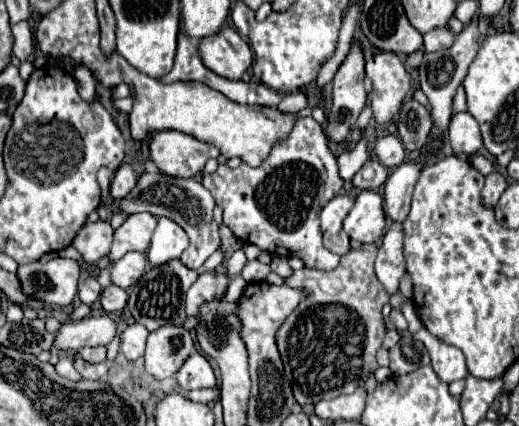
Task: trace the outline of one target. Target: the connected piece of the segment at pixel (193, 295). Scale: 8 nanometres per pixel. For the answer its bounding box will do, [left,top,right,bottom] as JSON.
[186,271,226,315]

